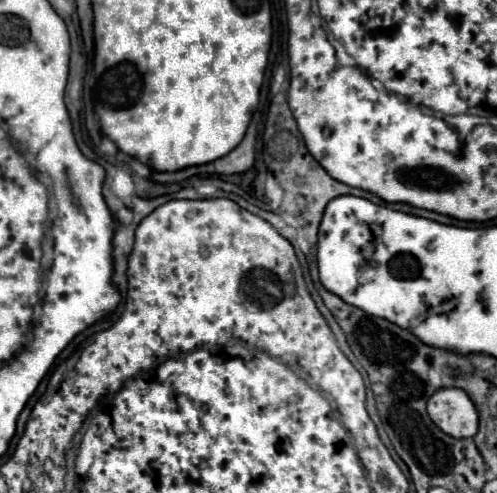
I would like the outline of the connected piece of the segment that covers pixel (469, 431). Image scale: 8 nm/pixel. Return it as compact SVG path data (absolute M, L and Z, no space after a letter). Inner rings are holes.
M441 388L429 402L431 420L453 438L473 438L479 430L479 410L459 388Z

